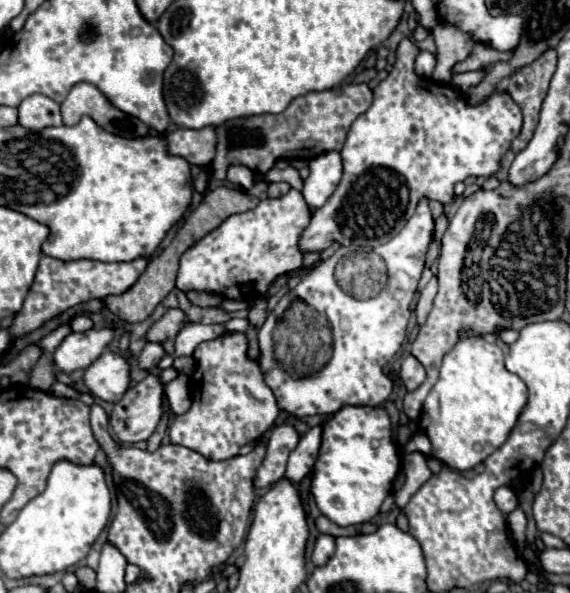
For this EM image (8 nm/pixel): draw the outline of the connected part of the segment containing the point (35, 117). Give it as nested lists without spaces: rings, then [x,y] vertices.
[[[32,94],[18,106],[18,122],[36,132],[46,126],[62,126],[60,104],[44,94]]]

